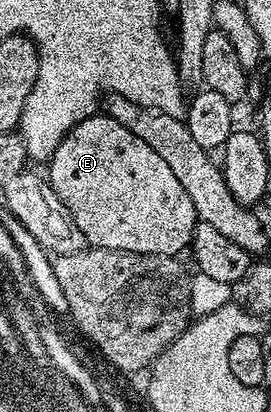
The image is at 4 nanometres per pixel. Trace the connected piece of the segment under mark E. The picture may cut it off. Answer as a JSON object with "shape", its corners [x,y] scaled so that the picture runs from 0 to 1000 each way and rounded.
{"shape":[[[384,279],[306,289],[225,340],[218,357],[203,357],[173,408],[181,451],[232,483],[232,502],[262,512],[277,551],[306,561],[339,602],[653,624],[708,597],[712,563],[734,544],[720,493],[705,493],[613,391],[561,357],[542,357],[513,328],[483,328],[454,299],[424,299],[424,289]]]}

